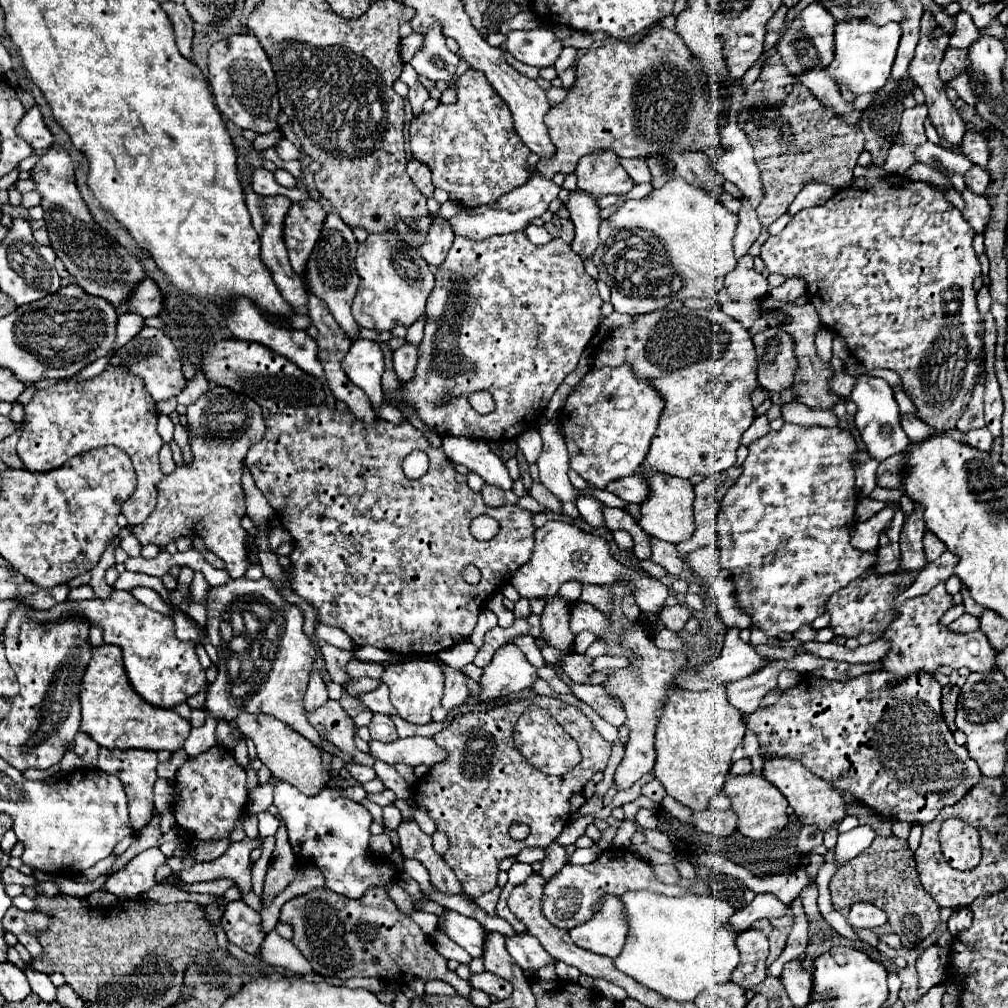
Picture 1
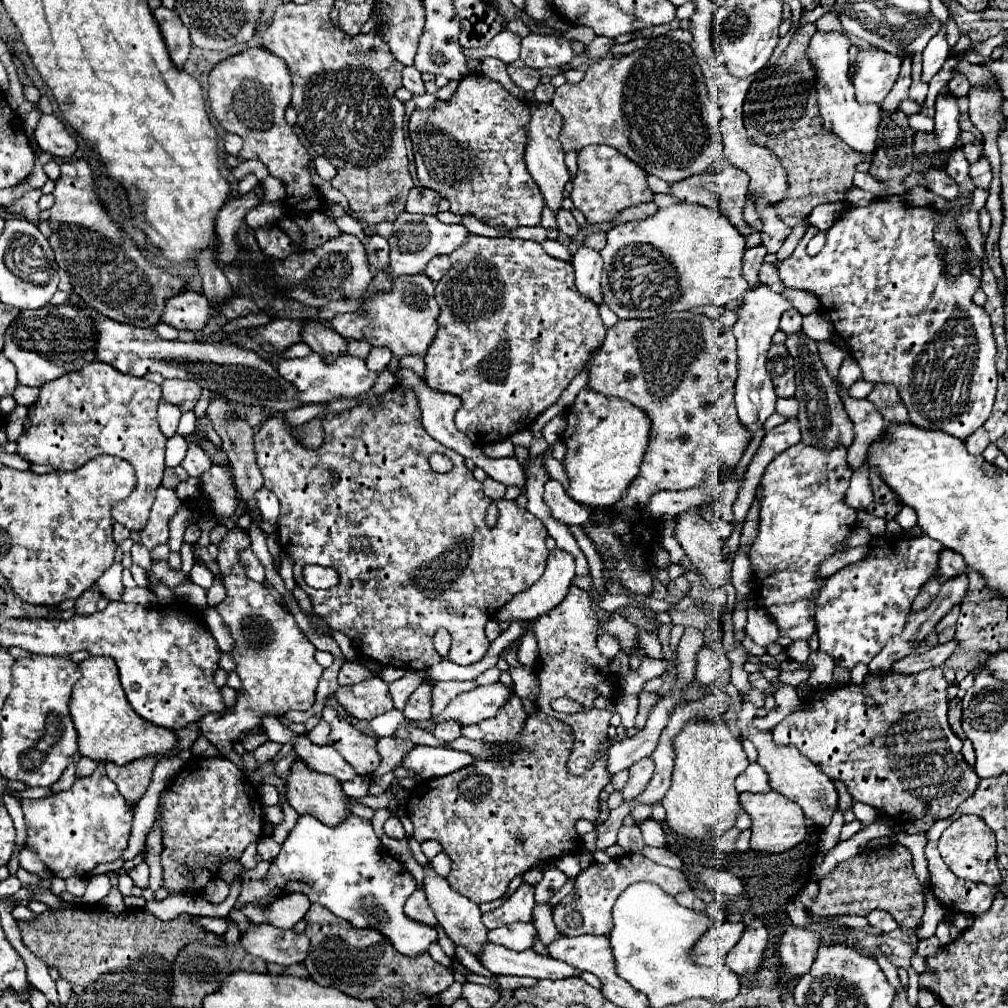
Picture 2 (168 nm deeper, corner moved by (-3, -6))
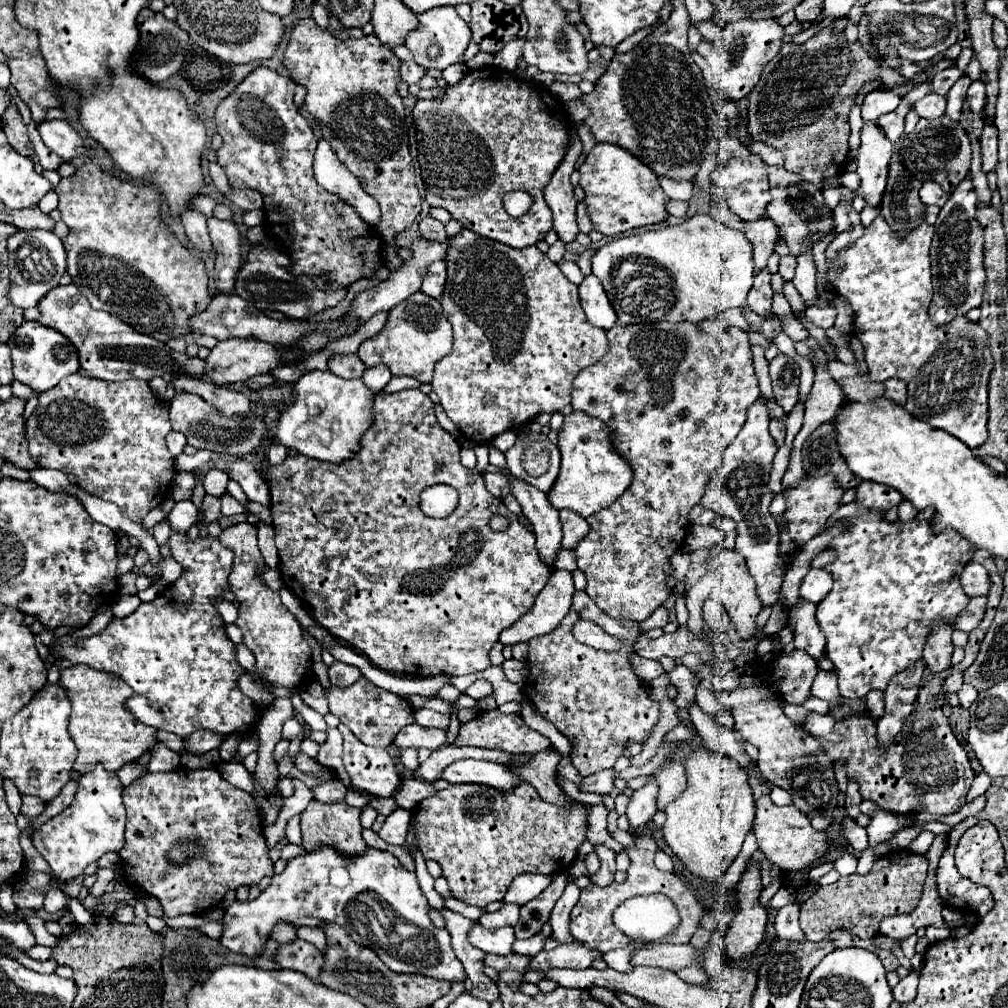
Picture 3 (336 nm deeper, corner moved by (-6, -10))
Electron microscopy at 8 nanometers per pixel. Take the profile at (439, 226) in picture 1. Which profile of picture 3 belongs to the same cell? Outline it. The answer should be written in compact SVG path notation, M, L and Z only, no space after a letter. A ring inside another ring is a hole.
M445 261L431 263L431 267L427 271L427 277L423 279L421 291L427 293L427 295L431 295L431 297L439 297L443 293L443 287L445 287L445 277L447 277L447 265L445 265Z

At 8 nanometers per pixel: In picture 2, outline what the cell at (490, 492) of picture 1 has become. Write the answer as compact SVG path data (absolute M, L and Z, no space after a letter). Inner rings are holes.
M486 477L486 481L484 481L482 485L484 485L484 495L486 495L486 497L490 497L492 501L502 499L502 497L504 497L504 493L506 493L506 487L504 487L504 485L500 485L500 483L496 483L496 481L494 481L494 479L490 479L490 477Z

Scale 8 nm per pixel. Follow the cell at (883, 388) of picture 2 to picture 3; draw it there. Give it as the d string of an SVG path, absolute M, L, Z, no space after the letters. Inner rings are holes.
M887 379L885 381L885 395L883 397L891 399L897 405L903 405L905 399L907 399L907 387L899 379Z

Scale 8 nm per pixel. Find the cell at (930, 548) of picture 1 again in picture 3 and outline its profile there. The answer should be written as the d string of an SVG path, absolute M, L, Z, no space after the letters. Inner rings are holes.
M977 561L967 563L967 567L963 567L961 587L963 587L963 591L969 597L987 595L987 591L989 591L989 575L987 575L987 569L981 563L977 563Z

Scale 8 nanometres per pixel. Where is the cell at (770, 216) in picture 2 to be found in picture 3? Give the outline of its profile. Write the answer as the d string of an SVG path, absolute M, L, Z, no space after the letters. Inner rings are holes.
M789 253L789 255L781 257L781 261L779 261L779 275L783 279L791 281L793 279L793 273L795 273L795 257Z

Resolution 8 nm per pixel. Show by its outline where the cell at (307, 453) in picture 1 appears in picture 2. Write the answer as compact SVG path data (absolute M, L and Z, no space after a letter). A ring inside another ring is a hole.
M394 385L390 391L382 393L380 395L380 405L372 407L372 405L358 405L350 411L344 411L340 415L334 415L334 413L328 413L322 421L322 427L324 427L324 443L318 447L318 449L306 449L302 447L290 433L290 425L284 421L282 415L276 415L272 419L268 419L254 435L254 445L256 445L256 451L258 451L258 467L262 469L262 475L264 475L264 487L268 487L278 499L280 499L280 517L278 517L278 543L280 543L280 549L284 555L288 555L294 563L294 579L298 583L298 587L302 587L310 597L312 597L312 605L314 605L314 611L318 617L322 617L328 627L336 629L336 631L342 631L344 635L348 635L348 639L352 641L354 649L358 649L360 655L368 657L368 659L374 659L378 661L380 665L384 667L398 667L398 669L408 669L408 671L424 671L424 669L430 669L434 663L442 661L442 655L434 649L434 643L432 643L432 637L436 633L436 629L444 627L450 631L452 635L452 649L450 653L446 655L446 659L450 659L452 663L456 665L472 665L472 663L478 663L490 643L484 635L484 627L486 623L492 619L492 615L504 607L514 595L518 595L520 591L526 591L530 585L534 585L544 569L546 569L546 559L550 555L548 547L546 547L546 537L548 533L544 531L544 525L540 523L540 519L536 519L530 511L524 511L524 509L518 509L514 501L506 501L506 499L500 499L496 501L496 507L500 511L500 519L494 527L488 527L486 521L484 521L484 515L486 515L486 507L490 505L490 499L484 495L482 491L482 483L478 483L472 475L472 471L464 465L464 457L462 455L456 455L456 451L444 447L442 443L438 443L436 439L432 439L422 423L420 423L420 407L418 407L418 399L414 395L412 389L408 387L402 387L402 385ZM432 453L446 453L452 461L454 461L454 467L450 473L434 473L428 465L428 457ZM454 551L454 559L442 559L446 553L452 553ZM304 565L322 565L322 567L332 567L338 571L338 577L340 577L340 583L332 589L312 589L304 583L304 575L302 575L302 569Z

